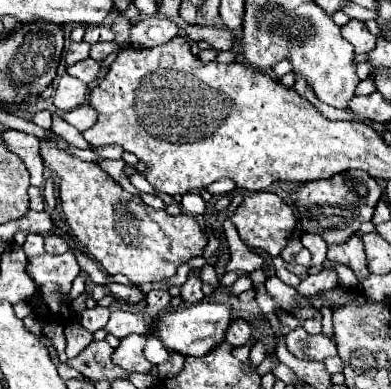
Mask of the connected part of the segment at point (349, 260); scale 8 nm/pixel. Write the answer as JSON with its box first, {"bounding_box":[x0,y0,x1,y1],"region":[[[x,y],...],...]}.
{"bounding_box":[327,235,369,279],"region":[[[351,235],[345,243],[337,243],[337,245],[329,245],[327,247],[327,259],[349,265],[357,279],[363,279],[369,275],[367,267],[365,267],[365,251],[363,251],[363,241],[359,235]]]}

